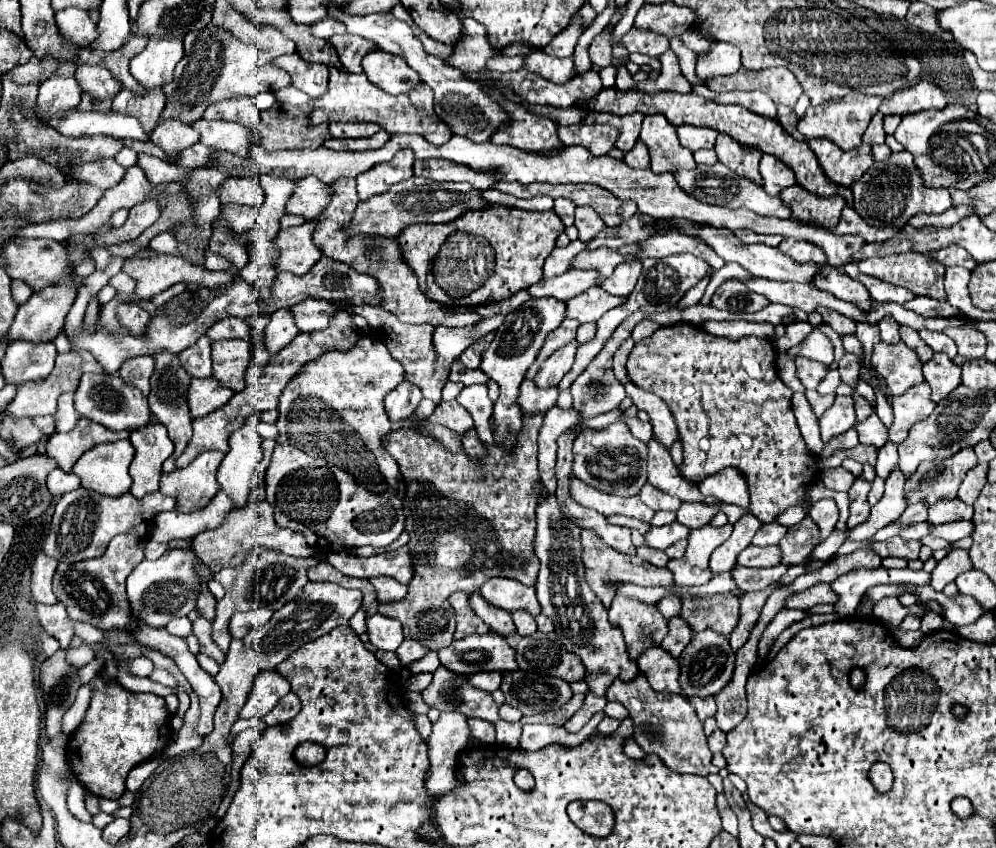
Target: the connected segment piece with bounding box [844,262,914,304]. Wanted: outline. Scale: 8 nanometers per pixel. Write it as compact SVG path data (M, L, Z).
M856 262L846 264L844 266L844 272L850 278L862 282L866 286L866 290L870 292L870 298L874 302L896 302L896 304L904 304L910 298L914 298L914 294L912 292L906 292L906 288L898 288L894 284L884 284L882 280L874 280L872 276L866 276L866 274L858 272L858 264Z

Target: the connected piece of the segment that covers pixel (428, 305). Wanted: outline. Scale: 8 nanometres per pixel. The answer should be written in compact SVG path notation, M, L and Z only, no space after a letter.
M338 180L338 184L332 186L332 202L326 206L326 210L318 218L318 228L314 230L314 242L322 248L322 252L334 260L350 264L354 270L362 274L374 276L382 290L384 290L384 304L388 312L396 314L398 320L408 322L408 324L422 324L430 320L444 322L446 318L454 316L456 312L476 312L482 318L490 318L494 314L508 314L520 304L524 304L530 296L526 296L526 290L516 292L514 296L500 300L500 302L490 302L490 304L480 304L478 308L462 308L462 306L446 306L430 300L418 286L418 278L408 266L408 262L402 258L402 250L398 244L398 238L384 238L384 236L348 236L344 232L344 224L348 224L354 216L354 208L358 204L358 194L356 194L356 180Z

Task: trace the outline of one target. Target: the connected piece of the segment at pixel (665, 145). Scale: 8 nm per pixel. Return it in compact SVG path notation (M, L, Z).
M644 116L640 140L648 146L652 172L664 174L676 168L694 168L692 152L678 144L676 128L664 116Z

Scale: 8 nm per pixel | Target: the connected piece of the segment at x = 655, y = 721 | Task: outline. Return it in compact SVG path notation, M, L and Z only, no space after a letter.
M640 672L636 678L628 682L616 678L606 690L606 698L610 702L616 700L626 706L636 726L634 740L646 754L658 754L668 768L680 774L688 772L688 774L706 776L710 772L718 772L718 768L712 764L712 752L702 732L702 722L698 720L694 706L688 700L684 700L682 694L654 692L646 676Z

